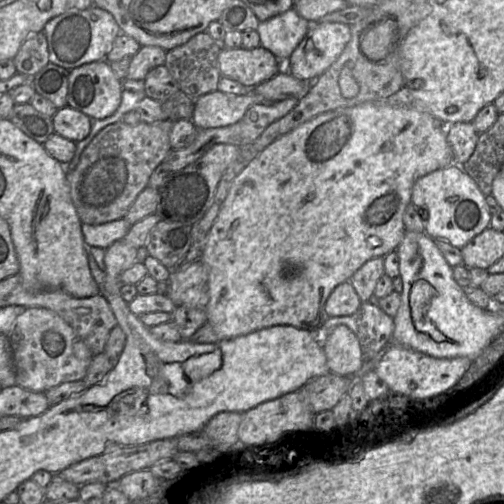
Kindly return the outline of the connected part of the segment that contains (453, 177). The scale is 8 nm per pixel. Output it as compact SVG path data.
M456 163L419 177L412 186L411 203L418 208L424 221L424 232L429 237L445 240L459 249L490 226L492 214L486 196Z

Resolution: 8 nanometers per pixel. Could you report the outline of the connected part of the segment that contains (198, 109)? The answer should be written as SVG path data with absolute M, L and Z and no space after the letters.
M216 90L194 101L191 121L197 129L229 126L240 120L251 106L261 103L270 102L253 91L232 94Z

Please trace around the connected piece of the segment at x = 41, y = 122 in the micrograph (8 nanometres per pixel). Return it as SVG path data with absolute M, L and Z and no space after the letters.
M30 103L15 104L7 118L40 144L54 133L52 117L40 113Z

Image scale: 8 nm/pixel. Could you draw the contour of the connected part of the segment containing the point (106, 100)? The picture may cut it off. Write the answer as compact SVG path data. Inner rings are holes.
M98 60L69 71L67 105L100 120L111 116L121 103L123 82L119 80L107 60Z

